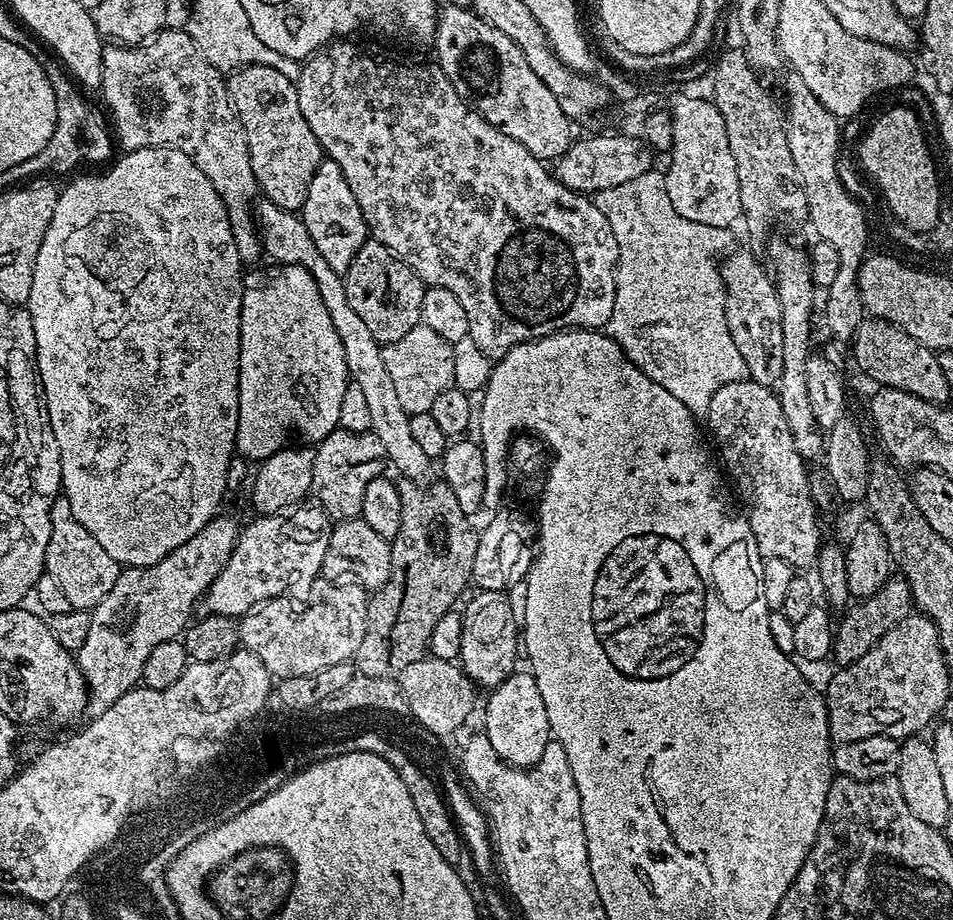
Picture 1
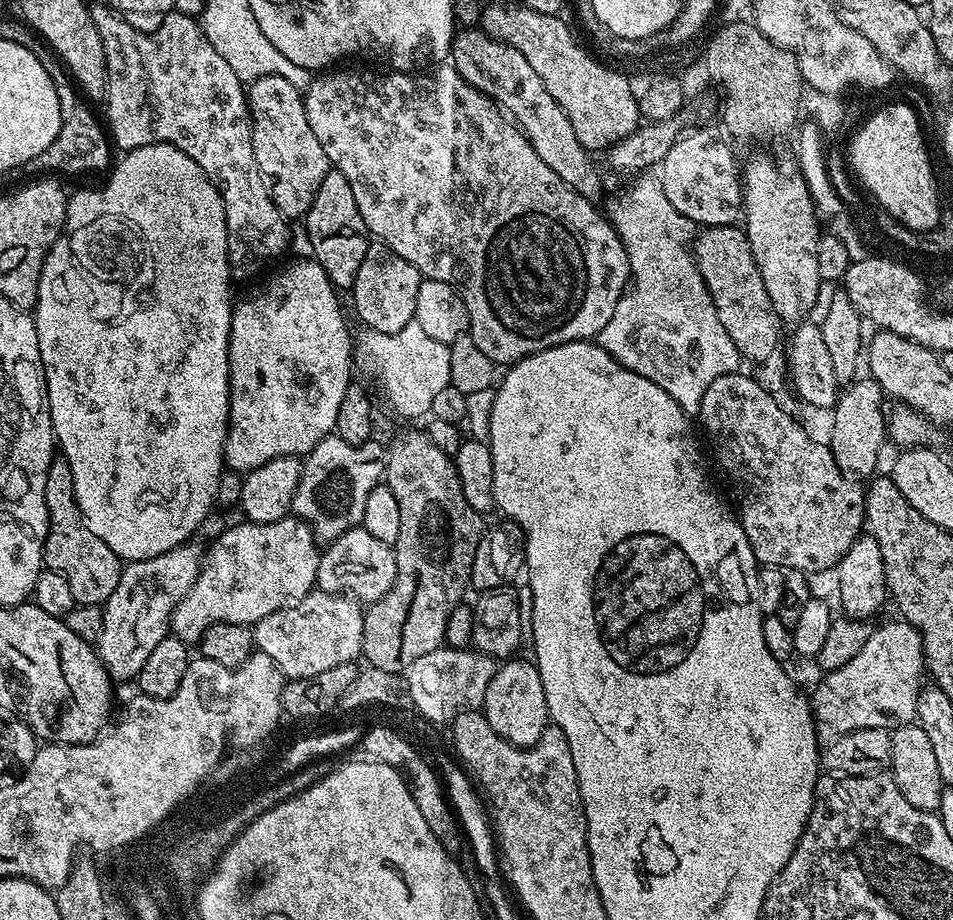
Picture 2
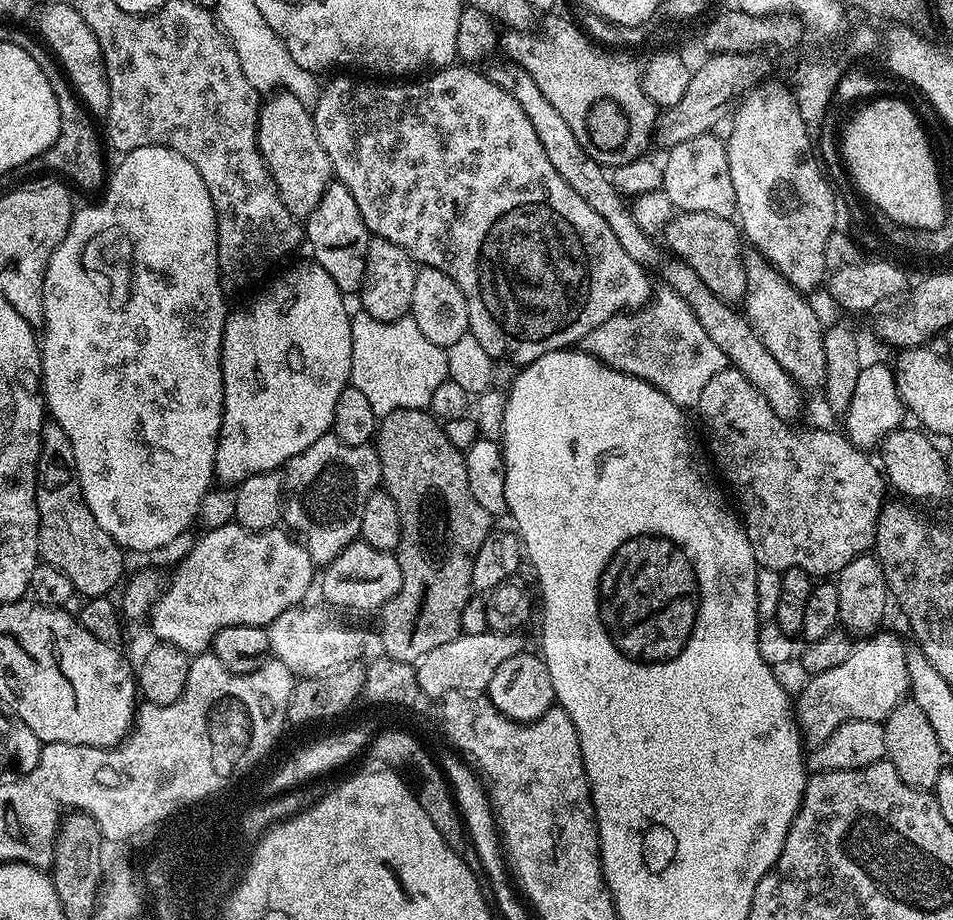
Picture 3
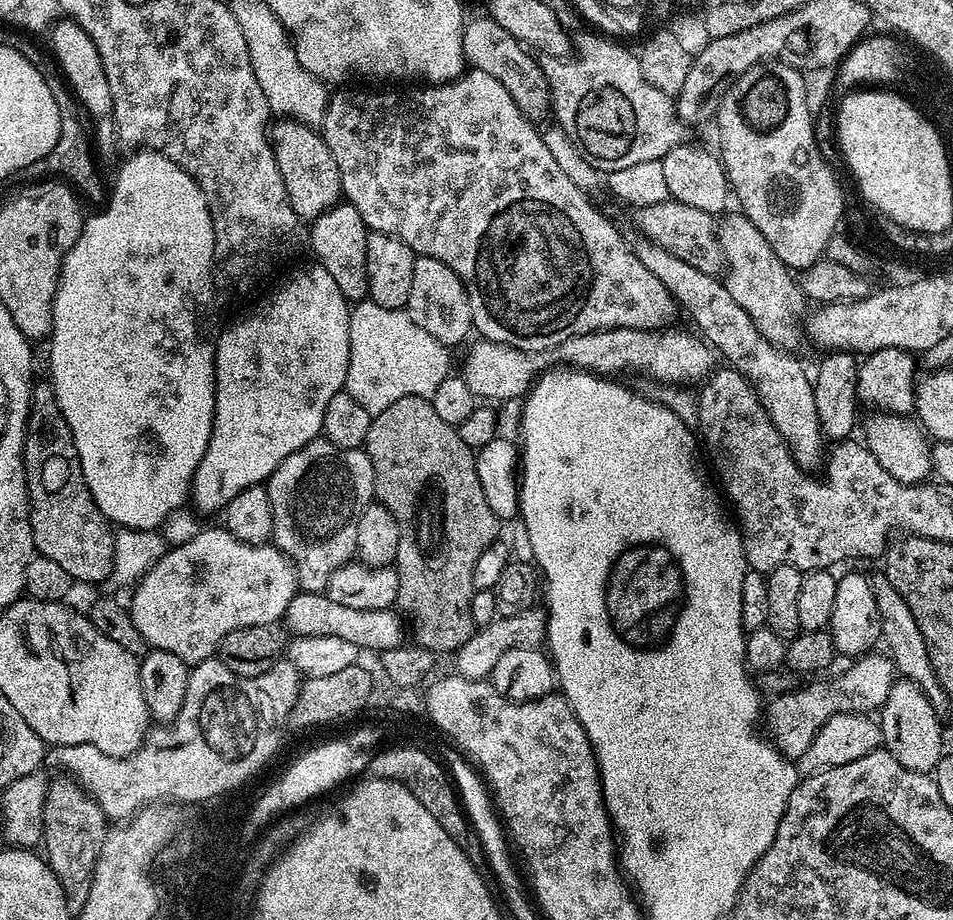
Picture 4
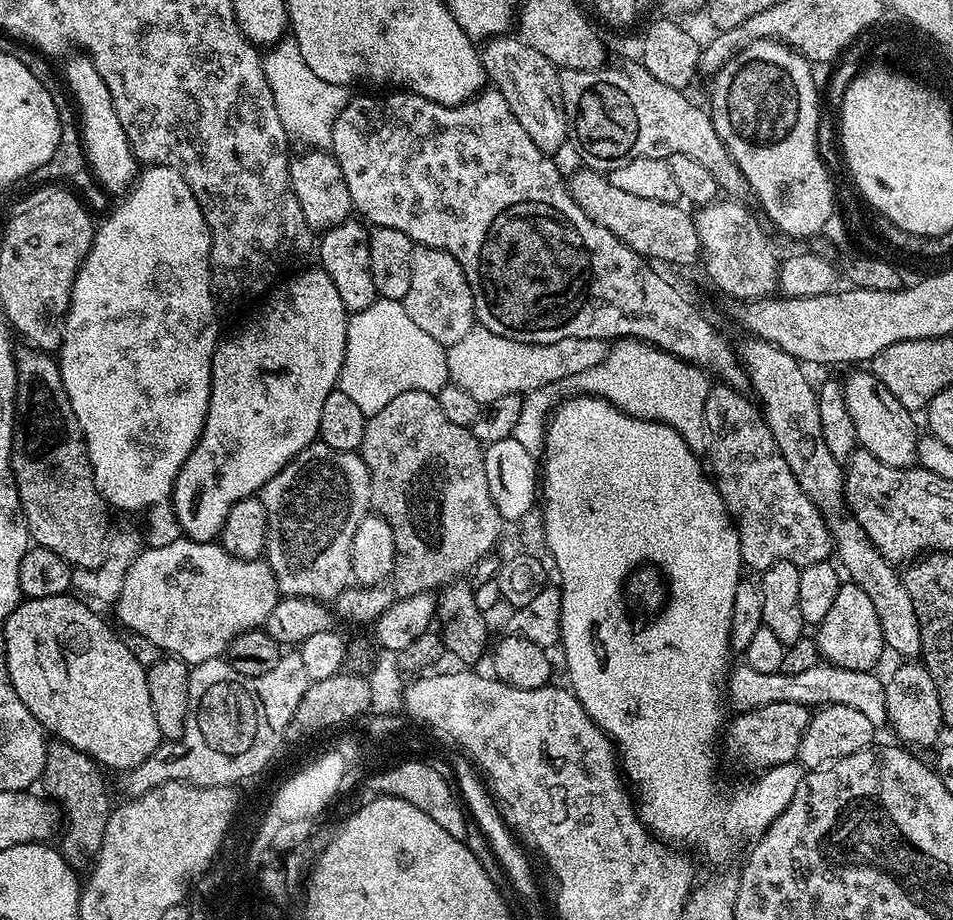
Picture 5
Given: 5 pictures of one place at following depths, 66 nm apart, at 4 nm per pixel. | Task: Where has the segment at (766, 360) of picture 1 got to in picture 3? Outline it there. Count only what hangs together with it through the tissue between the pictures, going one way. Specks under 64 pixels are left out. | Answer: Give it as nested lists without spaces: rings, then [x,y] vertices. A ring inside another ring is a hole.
[[[680,212],[668,221],[667,232],[671,255],[688,263],[690,270],[694,270],[694,274],[698,274],[698,278],[706,282],[715,296],[730,305],[743,301],[746,290],[745,253],[740,252],[742,229],[735,219],[718,214]]]

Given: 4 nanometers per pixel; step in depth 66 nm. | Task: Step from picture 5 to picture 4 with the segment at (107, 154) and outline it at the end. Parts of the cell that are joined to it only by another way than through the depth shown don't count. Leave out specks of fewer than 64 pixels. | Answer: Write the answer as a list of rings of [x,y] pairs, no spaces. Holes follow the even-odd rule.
[[[62,19],[51,25],[52,32],[52,52],[63,77],[68,82],[68,87],[72,89],[73,96],[82,105],[83,111],[88,112],[96,119],[96,136],[94,132],[94,144],[97,149],[108,152],[112,148],[112,143],[117,143],[116,125],[112,123],[112,95],[110,94],[110,82],[106,82],[106,70],[102,66],[102,58],[98,54],[98,46],[78,26],[70,19]]]

